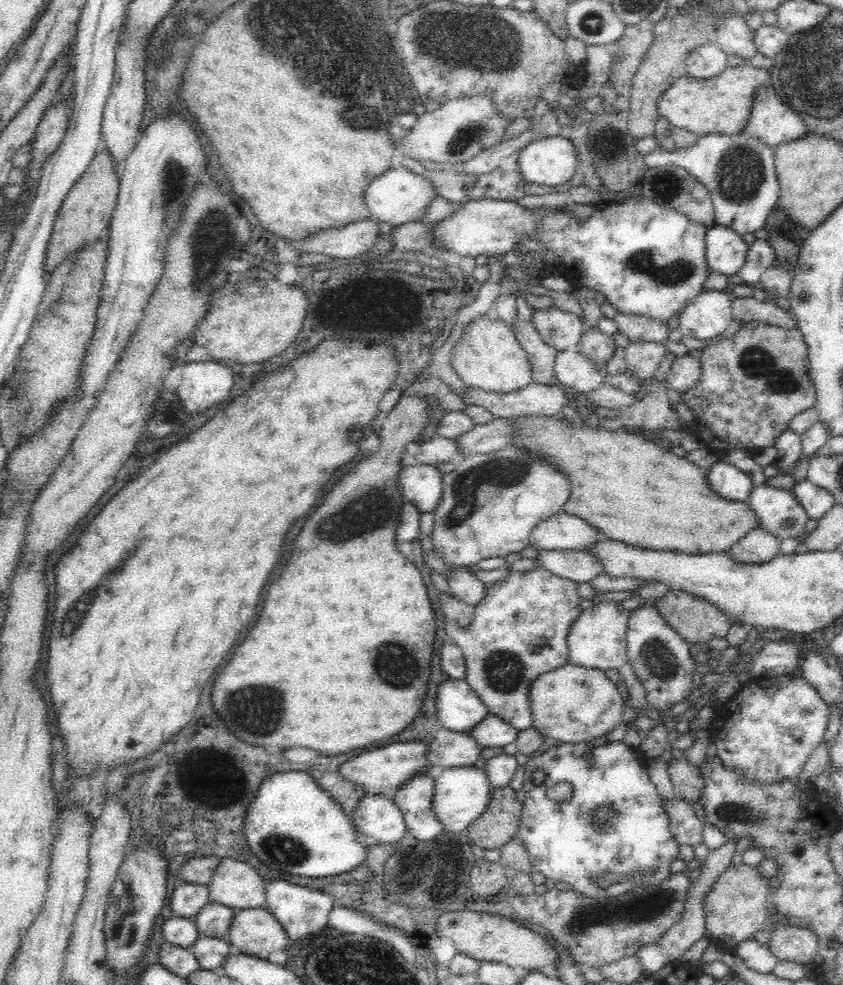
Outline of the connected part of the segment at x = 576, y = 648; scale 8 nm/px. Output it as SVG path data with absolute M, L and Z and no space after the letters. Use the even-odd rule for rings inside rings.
M610 602L593 605L582 609L580 614L568 628L568 664L582 666L583 668L599 669L602 672L614 669L620 673L620 681L626 684L630 700L634 705L640 704L640 716L647 716L647 694L632 665L628 663L627 656L627 622L630 612L618 610L618 603Z

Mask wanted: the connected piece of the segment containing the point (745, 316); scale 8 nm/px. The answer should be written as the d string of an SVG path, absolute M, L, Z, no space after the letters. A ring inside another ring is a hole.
M732 297L731 308L734 319L766 323L788 330L798 329L796 317L771 302L740 301L738 297Z

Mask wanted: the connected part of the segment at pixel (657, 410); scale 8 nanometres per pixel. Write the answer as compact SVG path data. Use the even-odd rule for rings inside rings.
M654 375L646 392L631 407L618 409L611 413L603 406L593 406L591 410L598 417L599 426L609 431L620 430L625 426L637 426L646 431L680 429L680 419L674 415L668 401L669 386L666 380Z

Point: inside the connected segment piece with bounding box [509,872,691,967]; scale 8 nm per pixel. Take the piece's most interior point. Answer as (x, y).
(596, 930)

